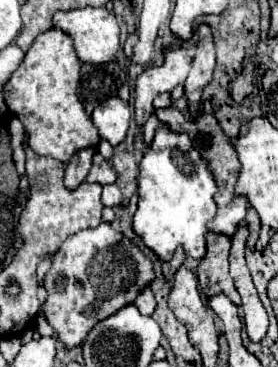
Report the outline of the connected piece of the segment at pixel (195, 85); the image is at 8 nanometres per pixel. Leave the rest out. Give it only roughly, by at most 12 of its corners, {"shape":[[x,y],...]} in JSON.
{"shape":[[198,27],[192,71],[184,85],[188,109],[198,115],[202,89],[210,83],[216,51],[212,29]]}

